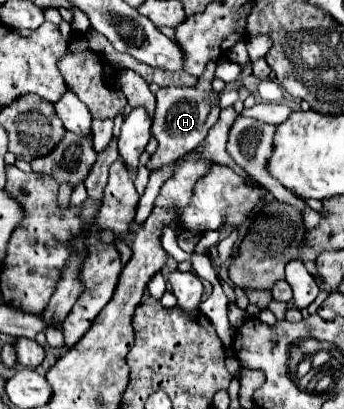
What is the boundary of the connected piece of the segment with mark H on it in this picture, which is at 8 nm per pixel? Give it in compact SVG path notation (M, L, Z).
M209 62L207 72L203 76L199 76L199 84L195 88L161 88L155 94L157 96L157 114L153 120L151 134L157 138L159 148L151 156L151 162L147 164L149 170L171 164L177 158L191 152L207 136L209 128L217 122L221 108L219 108L219 96L211 88L213 72L215 72L215 62Z

